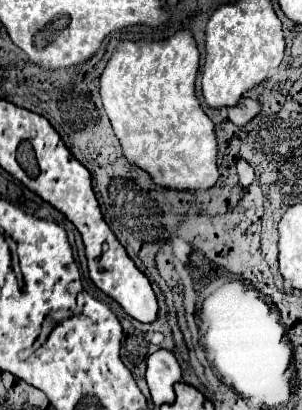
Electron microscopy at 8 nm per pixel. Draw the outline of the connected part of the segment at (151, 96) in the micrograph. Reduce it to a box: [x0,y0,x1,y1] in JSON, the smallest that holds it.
[100,29,218,191]

